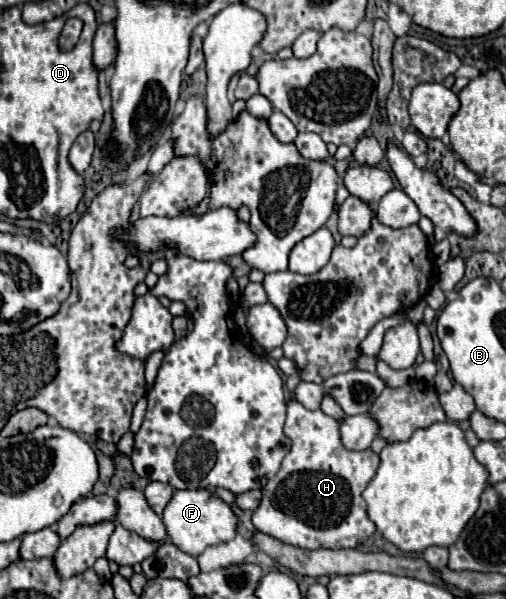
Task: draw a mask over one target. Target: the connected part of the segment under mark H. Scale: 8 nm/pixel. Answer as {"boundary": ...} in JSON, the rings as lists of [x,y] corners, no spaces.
{"boundary":[[[296,399],[288,405],[284,435],[292,441],[292,447],[288,455],[284,457],[282,467],[276,473],[276,477],[270,479],[266,487],[262,487],[260,505],[252,511],[252,523],[258,531],[268,533],[270,537],[280,539],[282,543],[290,543],[302,549],[358,547],[376,531],[374,523],[368,519],[366,501],[362,499],[362,491],[366,489],[372,475],[376,473],[380,459],[370,449],[346,451],[342,447],[338,427],[340,427],[338,421],[320,409],[310,411],[304,405],[300,405]]]}

